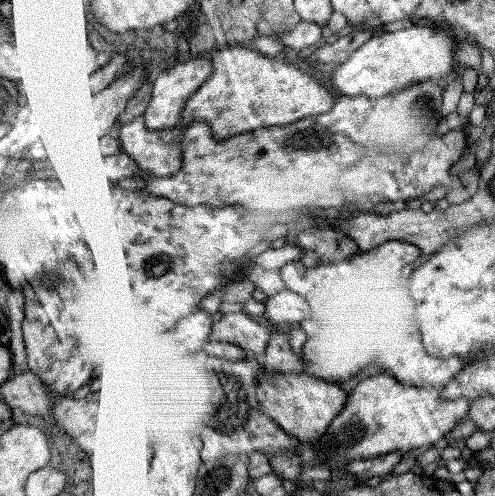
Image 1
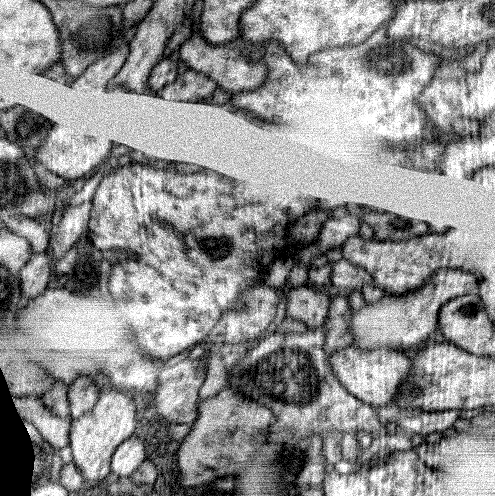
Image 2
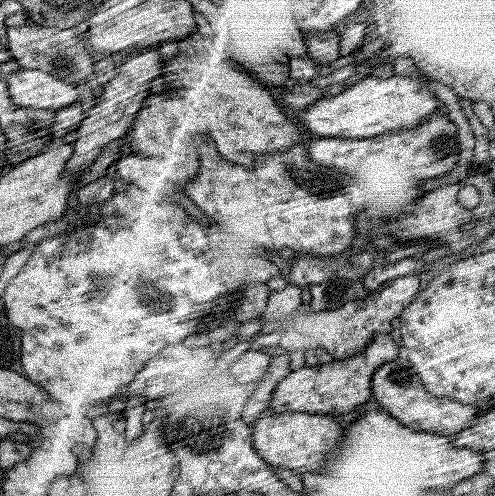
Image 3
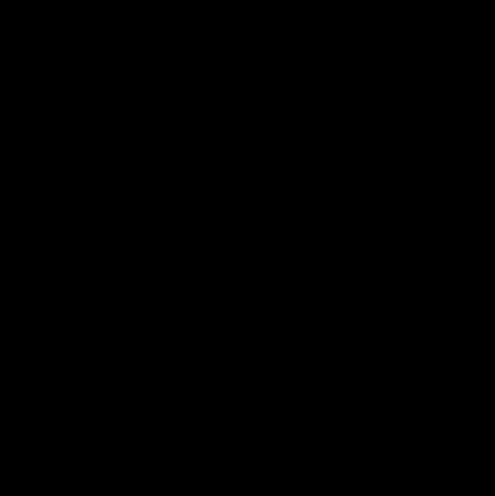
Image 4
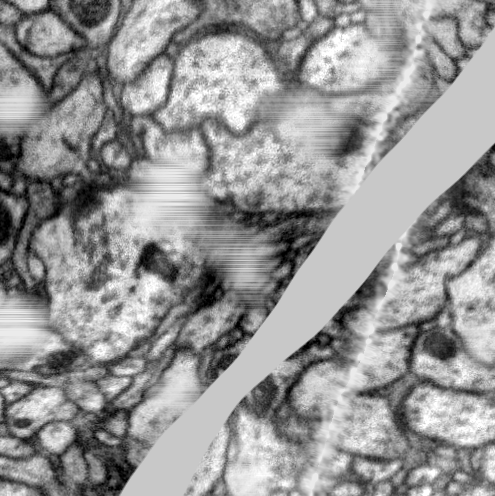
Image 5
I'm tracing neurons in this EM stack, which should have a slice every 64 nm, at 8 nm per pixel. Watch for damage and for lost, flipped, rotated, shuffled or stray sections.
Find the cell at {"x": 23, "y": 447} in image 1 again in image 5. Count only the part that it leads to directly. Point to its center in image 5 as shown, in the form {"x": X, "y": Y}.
{"x": 45, "y": 406}

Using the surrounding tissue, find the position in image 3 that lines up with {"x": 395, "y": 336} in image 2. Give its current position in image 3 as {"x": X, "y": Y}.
{"x": 325, "y": 397}

